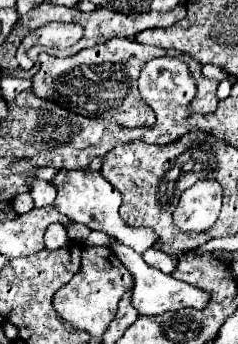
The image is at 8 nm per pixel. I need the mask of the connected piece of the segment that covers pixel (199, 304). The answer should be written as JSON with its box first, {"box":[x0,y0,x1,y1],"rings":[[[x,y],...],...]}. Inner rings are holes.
{"box":[82,232,210,316],"rings":[[[90,232],[90,236],[82,242],[84,246],[106,246],[110,248],[118,260],[128,268],[128,270],[138,270],[138,280],[134,282],[134,292],[132,292],[132,304],[140,314],[146,316],[154,316],[154,314],[164,314],[164,312],[172,312],[172,310],[180,310],[180,308],[194,308],[194,310],[204,310],[210,302],[210,292],[196,288],[188,282],[176,280],[174,276],[168,276],[164,272],[160,272],[158,268],[148,266],[140,254],[136,254],[134,250],[130,250],[128,246],[120,246],[118,242],[114,242],[114,238],[110,238],[108,234],[102,232]]]}

